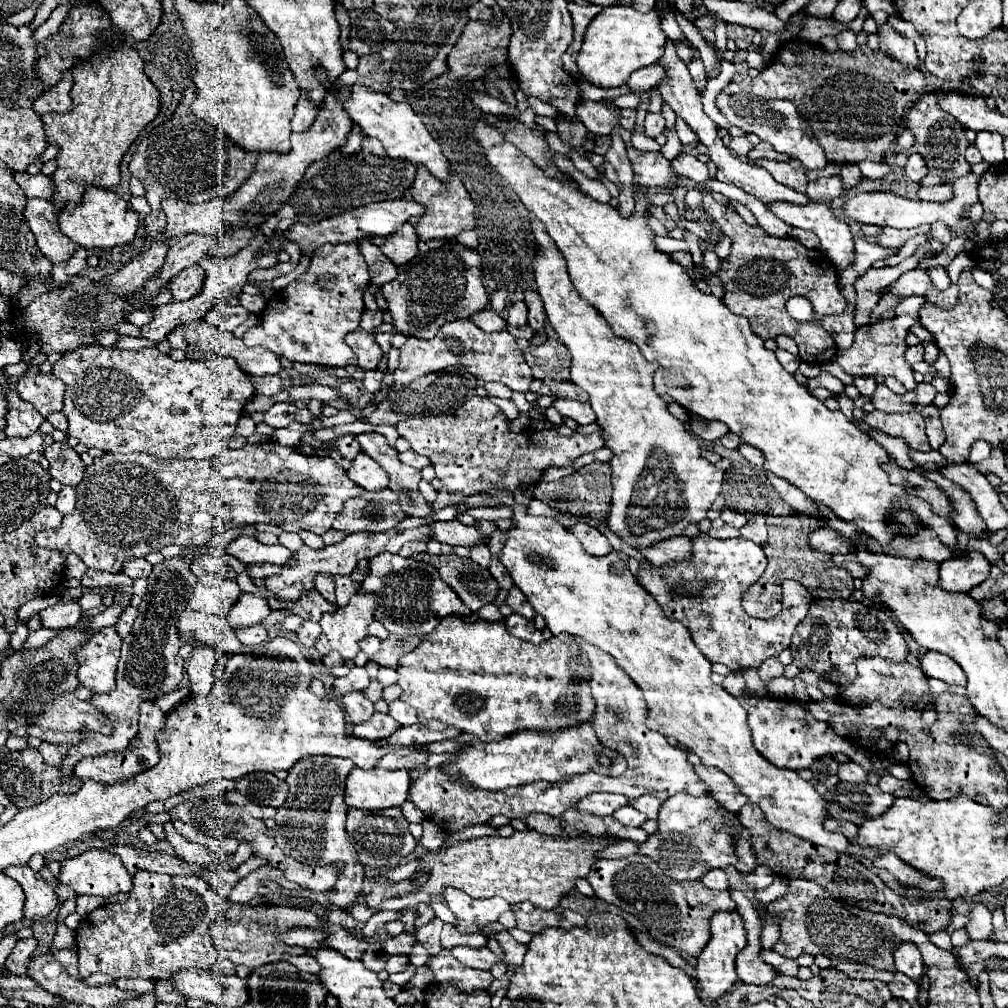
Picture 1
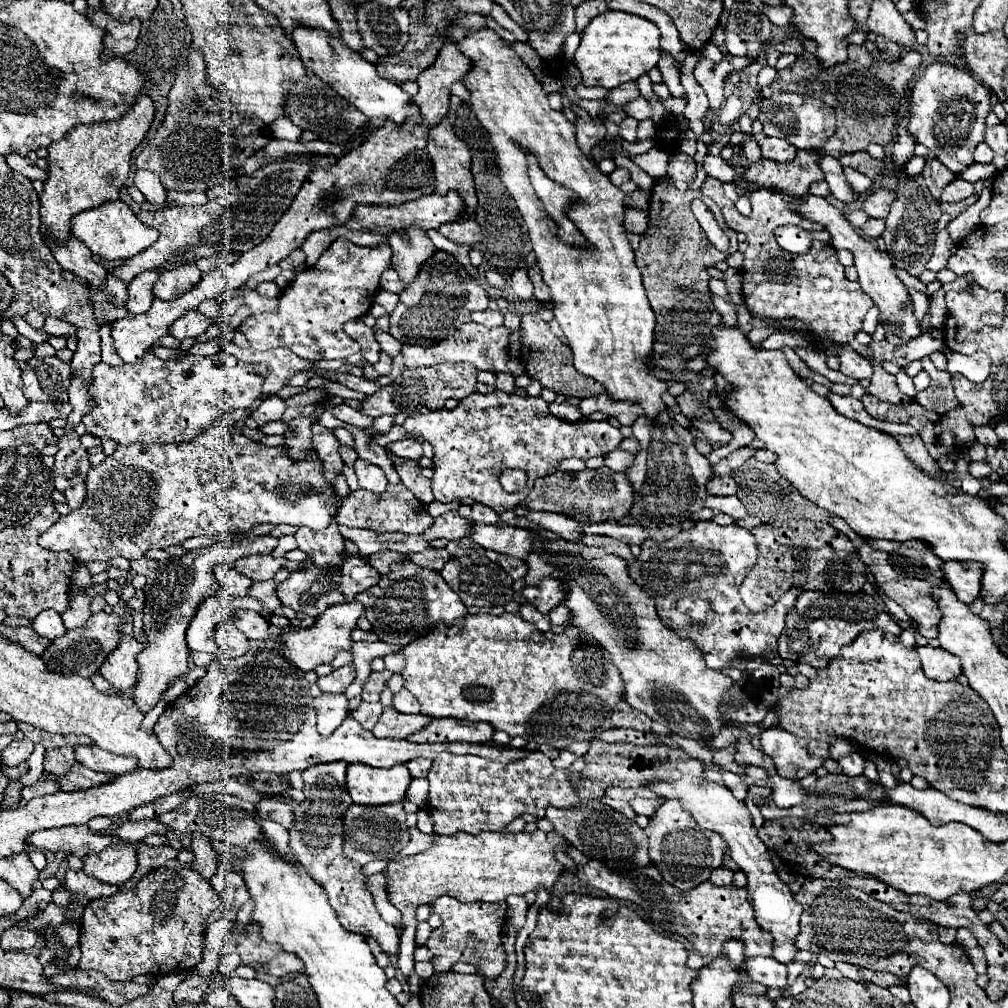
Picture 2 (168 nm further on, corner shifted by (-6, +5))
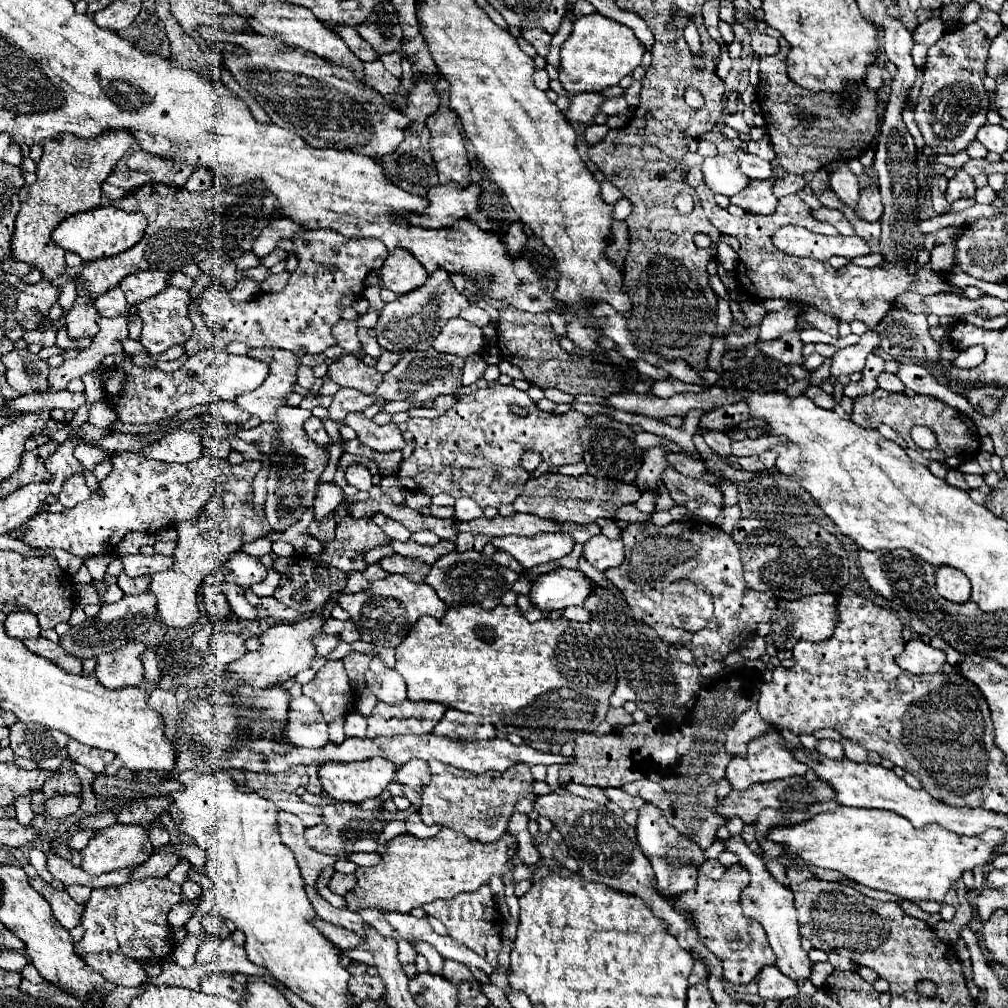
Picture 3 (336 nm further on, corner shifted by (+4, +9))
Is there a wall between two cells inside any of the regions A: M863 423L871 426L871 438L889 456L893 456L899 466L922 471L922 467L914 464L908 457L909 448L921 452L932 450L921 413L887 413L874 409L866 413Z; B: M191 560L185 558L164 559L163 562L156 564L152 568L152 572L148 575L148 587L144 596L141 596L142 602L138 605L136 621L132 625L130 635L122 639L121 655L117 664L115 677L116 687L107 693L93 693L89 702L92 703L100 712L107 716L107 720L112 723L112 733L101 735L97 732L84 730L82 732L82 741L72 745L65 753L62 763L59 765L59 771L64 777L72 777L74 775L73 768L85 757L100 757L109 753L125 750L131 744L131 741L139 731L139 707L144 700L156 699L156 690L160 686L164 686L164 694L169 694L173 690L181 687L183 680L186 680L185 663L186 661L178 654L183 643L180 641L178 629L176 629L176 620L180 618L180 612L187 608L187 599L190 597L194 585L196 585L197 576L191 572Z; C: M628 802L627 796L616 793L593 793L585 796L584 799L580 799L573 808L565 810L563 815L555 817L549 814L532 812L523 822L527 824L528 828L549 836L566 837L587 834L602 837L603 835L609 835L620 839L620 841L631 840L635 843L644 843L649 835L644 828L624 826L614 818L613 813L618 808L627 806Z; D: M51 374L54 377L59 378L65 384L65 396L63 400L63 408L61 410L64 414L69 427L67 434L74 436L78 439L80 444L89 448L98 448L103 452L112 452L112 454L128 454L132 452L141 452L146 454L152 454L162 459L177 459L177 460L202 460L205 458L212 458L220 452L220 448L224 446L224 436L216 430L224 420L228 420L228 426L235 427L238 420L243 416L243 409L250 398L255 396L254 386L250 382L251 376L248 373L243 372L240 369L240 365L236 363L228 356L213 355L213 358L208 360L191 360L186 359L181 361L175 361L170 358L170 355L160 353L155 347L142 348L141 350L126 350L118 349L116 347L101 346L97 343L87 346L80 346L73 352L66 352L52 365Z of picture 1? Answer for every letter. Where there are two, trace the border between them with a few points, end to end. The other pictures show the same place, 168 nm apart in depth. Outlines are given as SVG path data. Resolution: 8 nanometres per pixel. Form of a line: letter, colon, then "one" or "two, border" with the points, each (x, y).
A: two, border (873, 429), (879, 429), (893, 437), (900, 437), (909, 447)
B: one
C: two, border (573, 806), (575, 809), (584, 812), (612, 815)
D: one

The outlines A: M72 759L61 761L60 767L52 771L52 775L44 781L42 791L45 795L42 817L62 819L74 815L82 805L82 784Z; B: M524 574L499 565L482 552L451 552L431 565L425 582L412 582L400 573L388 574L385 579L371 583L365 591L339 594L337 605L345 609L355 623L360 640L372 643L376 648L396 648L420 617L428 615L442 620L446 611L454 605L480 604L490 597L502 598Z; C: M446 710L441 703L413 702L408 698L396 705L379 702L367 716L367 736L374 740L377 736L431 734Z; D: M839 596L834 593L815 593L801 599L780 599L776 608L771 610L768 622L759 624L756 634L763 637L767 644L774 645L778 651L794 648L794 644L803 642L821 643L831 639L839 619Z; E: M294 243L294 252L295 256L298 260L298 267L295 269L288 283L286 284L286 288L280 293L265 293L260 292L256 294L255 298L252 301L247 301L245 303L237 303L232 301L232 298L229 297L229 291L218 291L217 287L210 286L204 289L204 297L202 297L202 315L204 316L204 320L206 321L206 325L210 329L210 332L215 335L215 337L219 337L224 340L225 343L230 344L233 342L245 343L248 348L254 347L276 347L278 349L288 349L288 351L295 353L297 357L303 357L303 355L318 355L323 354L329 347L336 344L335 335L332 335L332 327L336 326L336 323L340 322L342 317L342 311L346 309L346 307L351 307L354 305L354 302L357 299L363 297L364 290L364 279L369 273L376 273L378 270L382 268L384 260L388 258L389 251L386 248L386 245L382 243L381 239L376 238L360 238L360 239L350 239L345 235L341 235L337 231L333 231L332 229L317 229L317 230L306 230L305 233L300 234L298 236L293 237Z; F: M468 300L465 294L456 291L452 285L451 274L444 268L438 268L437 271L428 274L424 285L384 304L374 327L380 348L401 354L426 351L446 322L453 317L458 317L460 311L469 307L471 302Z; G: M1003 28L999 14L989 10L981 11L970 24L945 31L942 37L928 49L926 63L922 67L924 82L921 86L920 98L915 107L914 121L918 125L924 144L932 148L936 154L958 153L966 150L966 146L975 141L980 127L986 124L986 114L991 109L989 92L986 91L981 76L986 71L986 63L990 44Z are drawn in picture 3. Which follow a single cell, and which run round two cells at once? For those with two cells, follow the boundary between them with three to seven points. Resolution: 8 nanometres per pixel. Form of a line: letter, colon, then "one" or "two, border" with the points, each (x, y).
A: two, border (79, 794), (57, 793), (45, 799)
B: two, border (425, 581), (437, 595), (448, 608)
C: one
D: one
E: one
F: one
G: one

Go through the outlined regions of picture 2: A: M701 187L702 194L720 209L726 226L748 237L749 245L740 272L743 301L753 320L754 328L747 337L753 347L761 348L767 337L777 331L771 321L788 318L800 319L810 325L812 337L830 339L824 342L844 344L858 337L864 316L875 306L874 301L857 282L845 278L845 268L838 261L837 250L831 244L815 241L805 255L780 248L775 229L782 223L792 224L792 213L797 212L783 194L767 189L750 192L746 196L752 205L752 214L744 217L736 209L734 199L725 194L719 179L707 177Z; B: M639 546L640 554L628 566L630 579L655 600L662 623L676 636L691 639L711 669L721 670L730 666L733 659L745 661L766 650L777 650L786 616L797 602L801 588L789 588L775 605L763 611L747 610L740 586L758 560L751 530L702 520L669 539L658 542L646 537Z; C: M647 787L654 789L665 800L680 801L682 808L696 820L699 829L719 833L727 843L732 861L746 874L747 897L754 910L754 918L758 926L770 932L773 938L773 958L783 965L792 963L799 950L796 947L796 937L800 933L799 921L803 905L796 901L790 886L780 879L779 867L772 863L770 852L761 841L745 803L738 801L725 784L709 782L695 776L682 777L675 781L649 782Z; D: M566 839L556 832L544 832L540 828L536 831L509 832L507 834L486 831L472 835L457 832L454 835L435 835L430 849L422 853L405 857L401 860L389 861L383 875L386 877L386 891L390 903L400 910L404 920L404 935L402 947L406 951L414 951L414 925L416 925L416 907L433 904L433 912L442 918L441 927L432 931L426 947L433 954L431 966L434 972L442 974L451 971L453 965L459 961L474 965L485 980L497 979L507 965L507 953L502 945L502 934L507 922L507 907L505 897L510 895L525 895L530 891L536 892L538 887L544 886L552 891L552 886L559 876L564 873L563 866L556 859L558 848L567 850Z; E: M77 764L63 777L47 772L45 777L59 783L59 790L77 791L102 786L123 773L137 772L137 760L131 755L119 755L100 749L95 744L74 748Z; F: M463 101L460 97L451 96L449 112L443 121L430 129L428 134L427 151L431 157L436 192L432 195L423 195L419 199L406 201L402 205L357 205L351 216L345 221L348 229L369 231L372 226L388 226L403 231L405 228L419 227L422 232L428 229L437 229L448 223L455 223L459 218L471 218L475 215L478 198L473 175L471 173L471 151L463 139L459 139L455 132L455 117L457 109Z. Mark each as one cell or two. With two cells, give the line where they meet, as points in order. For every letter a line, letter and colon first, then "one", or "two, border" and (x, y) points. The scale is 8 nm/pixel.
A: one
B: one
C: one
D: two, border (504, 902), (482, 900), (464, 902), (449, 895), (442, 895), (433, 904)
E: two, border (77, 764), (82, 764), (100, 772), (110, 772), (116, 776)
F: two, border (435, 194), (444, 194), (448, 190), (454, 189), (461, 197), (464, 216)

